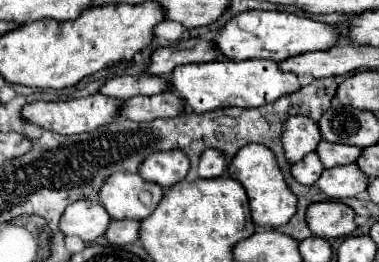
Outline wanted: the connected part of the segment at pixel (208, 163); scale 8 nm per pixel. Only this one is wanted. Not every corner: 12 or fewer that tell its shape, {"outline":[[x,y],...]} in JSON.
{"outline":[[206,149],[198,175],[212,179],[224,175],[228,161],[218,149]]}

